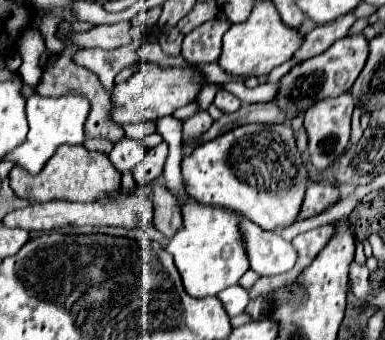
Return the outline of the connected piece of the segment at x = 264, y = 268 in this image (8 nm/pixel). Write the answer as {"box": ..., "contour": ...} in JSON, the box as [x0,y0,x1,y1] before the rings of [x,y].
{"box":[237,214,297,276],"contour":[[[237,214],[237,218],[249,264],[259,276],[283,274],[295,266],[297,252],[291,242],[285,242],[277,232],[259,228],[241,214]]]}

